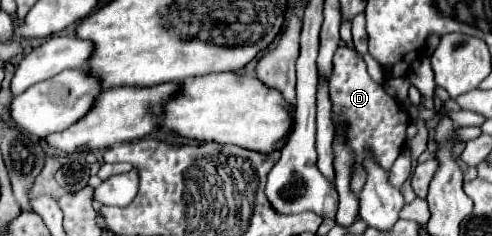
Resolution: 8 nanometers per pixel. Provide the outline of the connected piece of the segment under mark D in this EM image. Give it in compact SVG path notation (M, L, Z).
M340 46L334 54L332 62L332 78L330 78L330 96L332 96L332 112L334 112L334 122L344 120L348 124L348 146L356 152L356 170L352 176L352 190L360 194L364 182L366 182L366 172L362 166L364 160L364 146L370 146L374 160L390 170L394 160L398 158L404 142L406 142L406 128L410 124L410 116L406 108L392 96L386 94L384 86L374 82L366 70L364 58L348 48Z

